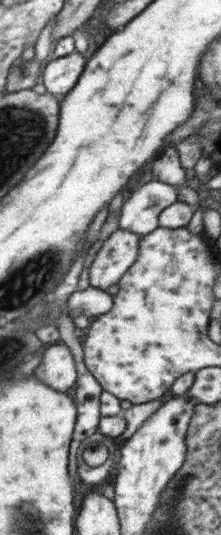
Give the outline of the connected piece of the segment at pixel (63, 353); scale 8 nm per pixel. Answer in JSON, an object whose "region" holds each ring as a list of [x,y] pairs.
{"region":[[[64,343],[49,344],[43,349],[36,376],[48,386],[65,392],[77,382],[76,363],[72,351]]]}

